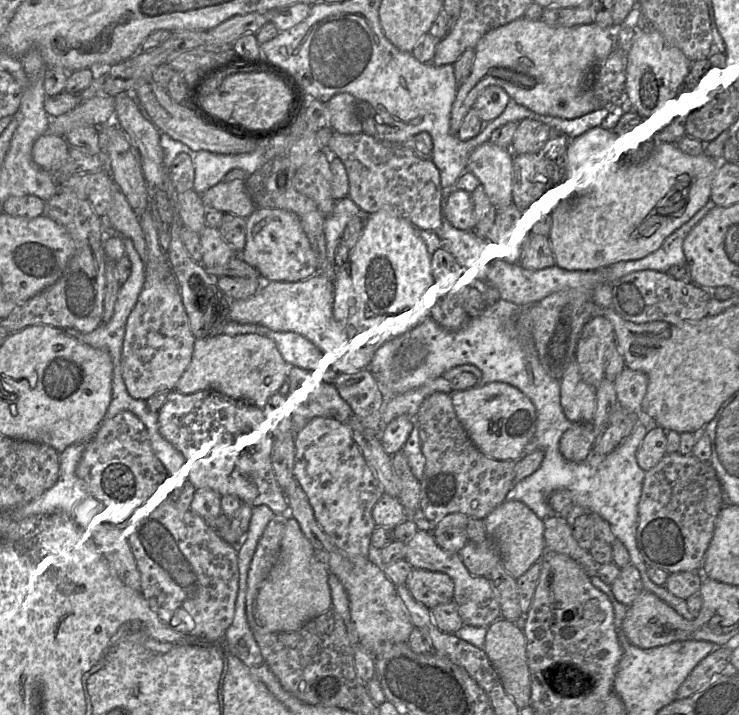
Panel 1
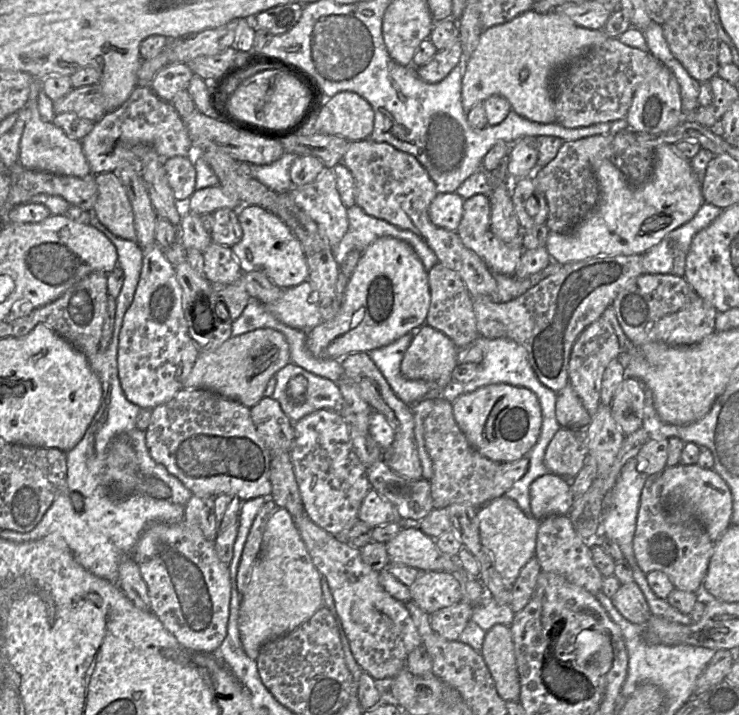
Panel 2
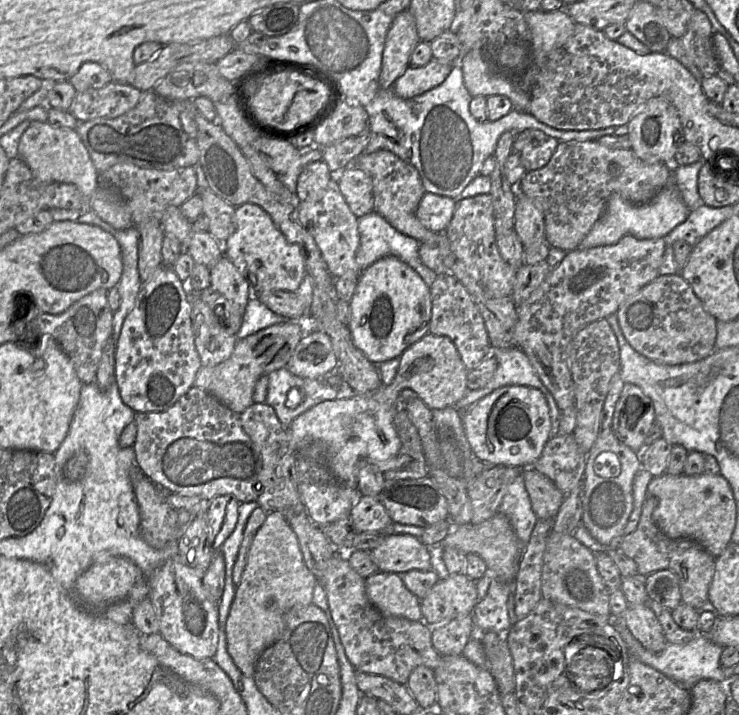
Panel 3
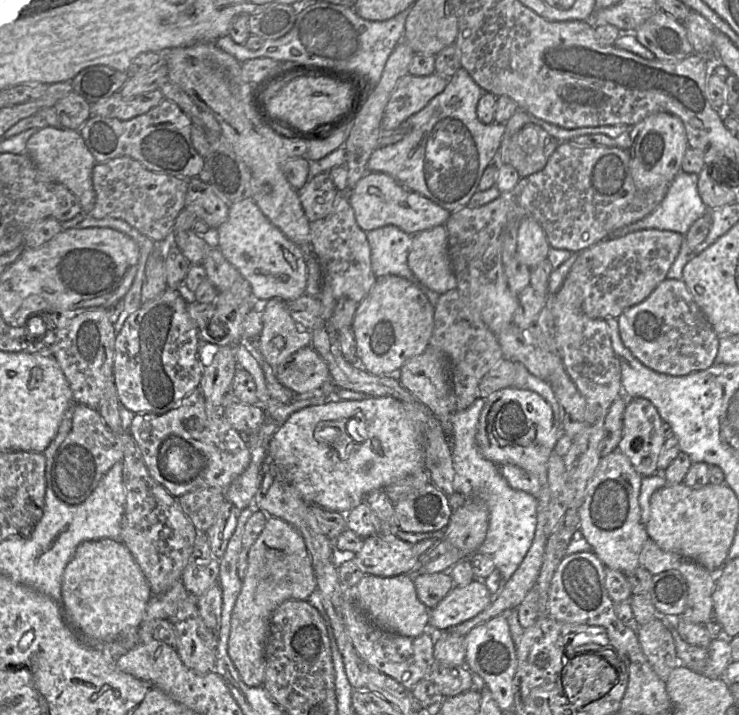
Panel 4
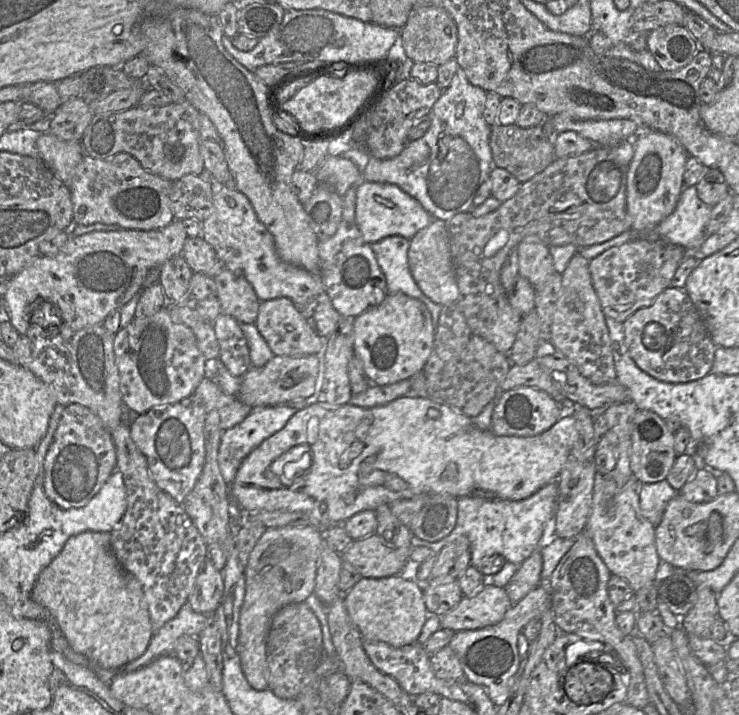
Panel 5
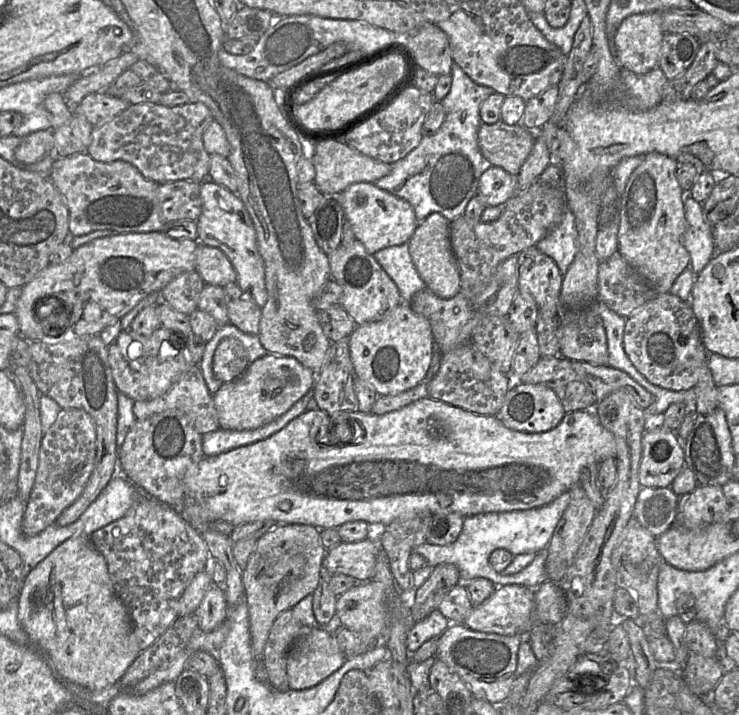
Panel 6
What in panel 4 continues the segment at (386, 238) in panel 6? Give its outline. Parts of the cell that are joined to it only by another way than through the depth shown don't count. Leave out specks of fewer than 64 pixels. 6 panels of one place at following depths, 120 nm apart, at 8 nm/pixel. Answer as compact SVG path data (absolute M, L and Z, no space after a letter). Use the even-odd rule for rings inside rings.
M367 172L349 191L348 201L360 228L371 231L386 225L394 225L411 236L439 225L445 225L451 212L432 200L405 188L392 176L380 172Z

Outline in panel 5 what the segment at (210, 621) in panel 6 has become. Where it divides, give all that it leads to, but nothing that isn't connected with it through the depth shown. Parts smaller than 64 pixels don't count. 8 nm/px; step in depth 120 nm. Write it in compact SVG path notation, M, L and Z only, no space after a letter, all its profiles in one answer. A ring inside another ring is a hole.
M207 557L200 569L200 572L190 592L188 603L195 612L211 615L219 607L223 597L223 593L224 593L223 572L217 570L214 567L212 561Z

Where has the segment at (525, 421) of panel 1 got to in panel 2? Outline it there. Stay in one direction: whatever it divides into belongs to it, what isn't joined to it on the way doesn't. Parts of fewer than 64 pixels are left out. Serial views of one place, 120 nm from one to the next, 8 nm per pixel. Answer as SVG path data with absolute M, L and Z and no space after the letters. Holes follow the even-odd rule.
M490 384L458 396L452 402L454 418L469 443L484 457L499 464L526 457L538 441L542 411L537 396L524 387Z

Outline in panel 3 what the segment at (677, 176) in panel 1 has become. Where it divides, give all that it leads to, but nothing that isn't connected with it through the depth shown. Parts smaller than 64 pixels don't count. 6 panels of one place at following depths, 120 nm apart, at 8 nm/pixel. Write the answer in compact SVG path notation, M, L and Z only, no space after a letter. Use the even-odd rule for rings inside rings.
M672 180L651 201L643 205L628 203L619 194L613 193L607 201L603 215L577 248L590 249L598 246L613 245L626 235L631 235L638 239L664 238L675 227L684 222L689 213L690 210L683 202L680 192Z

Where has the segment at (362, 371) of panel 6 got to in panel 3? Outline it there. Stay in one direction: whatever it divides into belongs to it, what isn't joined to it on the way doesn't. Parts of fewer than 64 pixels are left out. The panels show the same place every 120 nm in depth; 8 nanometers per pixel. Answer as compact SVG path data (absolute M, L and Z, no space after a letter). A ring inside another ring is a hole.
M385 256L362 269L350 300L351 320L348 328L354 345L374 364L399 357L413 343L429 333L432 316L430 287L408 264L396 256Z

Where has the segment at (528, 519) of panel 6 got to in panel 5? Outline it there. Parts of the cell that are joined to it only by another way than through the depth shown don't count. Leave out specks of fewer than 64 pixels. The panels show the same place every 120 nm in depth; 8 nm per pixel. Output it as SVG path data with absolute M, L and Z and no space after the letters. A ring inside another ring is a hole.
M551 481L522 500L489 499L475 495L457 498L458 516L451 533L436 542L422 540L413 535L411 546L412 548L423 546L429 548L434 554L438 554L459 536L465 536L470 543L470 565L478 567L485 558L493 554L502 555L507 562L520 565L540 545L543 559L541 582L549 583L560 560L576 541L576 537L554 537L550 540L544 540L546 525L555 516L558 493L557 481Z

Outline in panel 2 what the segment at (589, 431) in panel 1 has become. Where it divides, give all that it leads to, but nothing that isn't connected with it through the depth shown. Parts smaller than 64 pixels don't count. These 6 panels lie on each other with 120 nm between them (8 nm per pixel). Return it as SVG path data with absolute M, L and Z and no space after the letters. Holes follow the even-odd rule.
M560 427L546 449L544 464L550 473L572 480L582 469L587 454L586 429Z

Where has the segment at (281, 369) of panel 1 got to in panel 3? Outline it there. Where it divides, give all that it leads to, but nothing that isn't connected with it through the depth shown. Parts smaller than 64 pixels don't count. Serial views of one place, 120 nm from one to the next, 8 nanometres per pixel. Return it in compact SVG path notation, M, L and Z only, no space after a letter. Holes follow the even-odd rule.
M287 320L237 340L229 359L216 366L202 366L199 369L193 386L209 392L226 407L241 414L254 403L253 392L258 379L263 375L286 367L305 334L305 328L309 328L309 326L306 326L301 320Z

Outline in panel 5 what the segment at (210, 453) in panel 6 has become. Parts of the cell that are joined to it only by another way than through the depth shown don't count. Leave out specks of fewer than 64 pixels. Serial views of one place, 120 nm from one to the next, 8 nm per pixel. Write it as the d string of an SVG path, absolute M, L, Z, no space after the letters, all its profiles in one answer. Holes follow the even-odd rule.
M288 405L259 406L251 409L239 424L222 432L218 451L218 465L225 483L230 487L244 458L264 440L281 430L297 410Z

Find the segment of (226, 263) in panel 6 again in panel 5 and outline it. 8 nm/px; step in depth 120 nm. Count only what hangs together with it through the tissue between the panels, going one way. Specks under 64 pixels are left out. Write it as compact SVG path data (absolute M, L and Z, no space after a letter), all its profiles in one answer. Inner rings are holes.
M201 235L195 238L187 237L181 255L194 273L213 278L224 267L215 250Z

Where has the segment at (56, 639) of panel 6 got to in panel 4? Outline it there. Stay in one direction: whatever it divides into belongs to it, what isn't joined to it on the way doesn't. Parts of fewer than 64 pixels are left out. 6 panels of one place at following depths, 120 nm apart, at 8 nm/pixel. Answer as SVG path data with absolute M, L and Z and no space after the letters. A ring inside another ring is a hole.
M120 540L81 542L64 569L61 593L61 606L71 625L91 643L102 644L114 661L139 643L139 627L152 594L139 565Z

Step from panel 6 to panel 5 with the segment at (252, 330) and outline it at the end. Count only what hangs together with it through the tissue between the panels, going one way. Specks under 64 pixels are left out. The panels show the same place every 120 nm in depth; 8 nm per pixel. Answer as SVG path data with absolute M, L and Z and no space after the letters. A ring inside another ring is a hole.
M222 267L213 280L221 312L235 318L240 324L255 324L260 300L251 284L226 267Z

